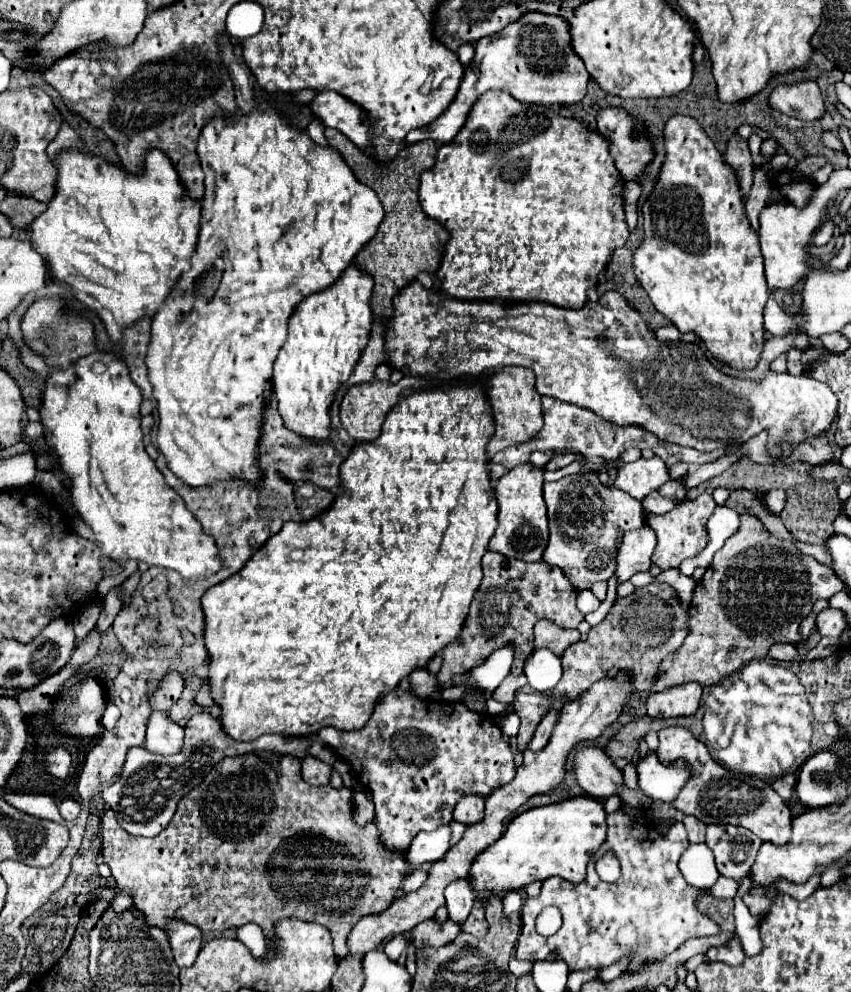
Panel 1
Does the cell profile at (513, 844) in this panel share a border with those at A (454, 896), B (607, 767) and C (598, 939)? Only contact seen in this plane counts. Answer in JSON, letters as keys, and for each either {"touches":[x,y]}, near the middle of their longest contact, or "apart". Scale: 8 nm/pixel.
{"A":{"touches":[472,887]},"B":{"touches":[594,796]},"C":{"touches":[569,880]}}

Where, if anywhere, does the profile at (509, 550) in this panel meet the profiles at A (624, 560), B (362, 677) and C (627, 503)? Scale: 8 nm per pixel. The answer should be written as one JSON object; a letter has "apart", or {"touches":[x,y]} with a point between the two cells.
{"A":"apart","B":{"touches":[497,514]},"C":{"touches":[547,520]}}

